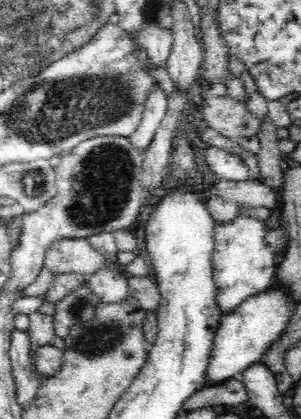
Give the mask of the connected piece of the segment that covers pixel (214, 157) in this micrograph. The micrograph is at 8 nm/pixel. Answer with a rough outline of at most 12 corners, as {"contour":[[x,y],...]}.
{"contour":[[210,146],[204,158],[217,179],[249,179],[241,155]]}

